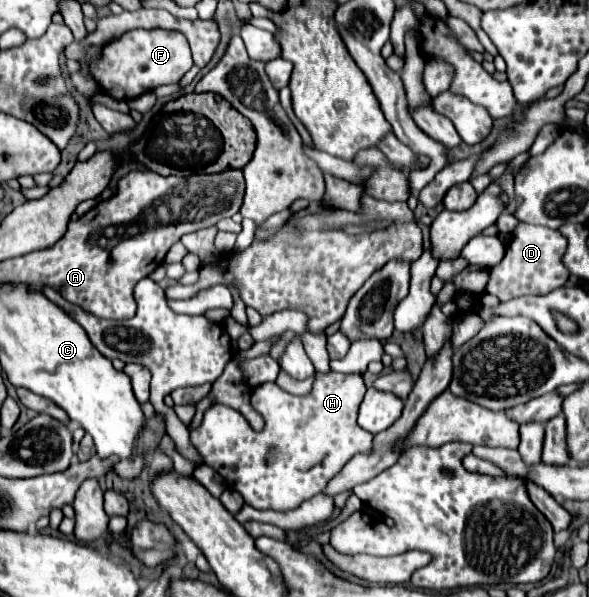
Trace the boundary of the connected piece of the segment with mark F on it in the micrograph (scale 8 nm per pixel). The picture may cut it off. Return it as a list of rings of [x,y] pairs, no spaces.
[[[136,28],[106,44],[98,58],[90,64],[90,74],[102,90],[116,100],[132,100],[144,92],[152,92],[162,84],[176,84],[192,68],[188,40],[182,32],[162,28]]]

